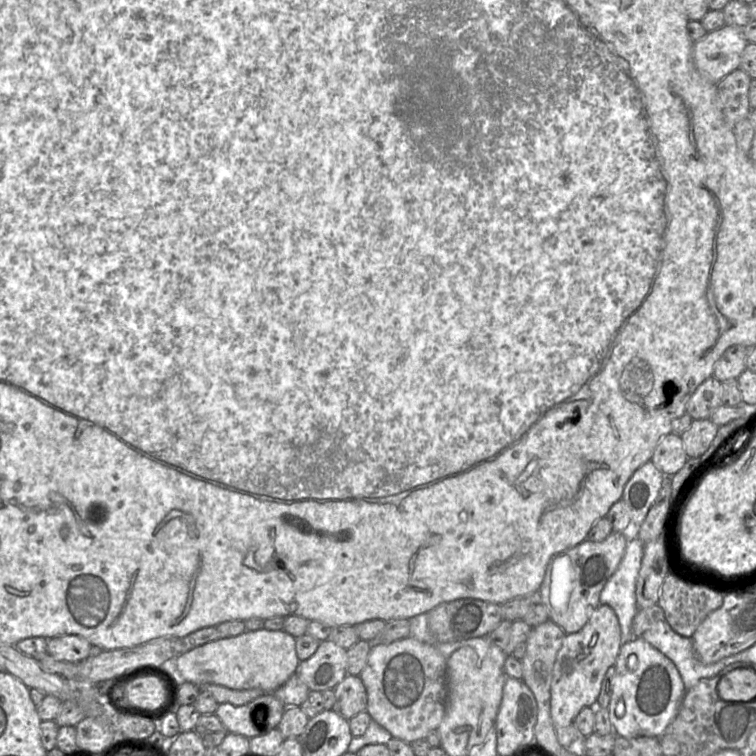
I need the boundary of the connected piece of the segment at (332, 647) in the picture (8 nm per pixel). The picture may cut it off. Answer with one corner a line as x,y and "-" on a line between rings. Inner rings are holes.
330,639
321,641
312,657
300,662
296,674
310,690
334,689
347,673
347,650

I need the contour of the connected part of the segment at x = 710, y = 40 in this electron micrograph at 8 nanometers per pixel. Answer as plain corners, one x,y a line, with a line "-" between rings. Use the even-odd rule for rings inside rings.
725,24
693,43
693,63
708,81
718,83
740,68
740,57
748,44
742,28

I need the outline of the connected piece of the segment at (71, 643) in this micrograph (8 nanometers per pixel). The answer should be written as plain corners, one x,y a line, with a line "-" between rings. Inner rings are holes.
63,635
47,639
47,654
54,659
78,663
93,653
94,647
82,636

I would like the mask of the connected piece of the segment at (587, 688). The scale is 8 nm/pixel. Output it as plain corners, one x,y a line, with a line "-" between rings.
599,605
580,631
564,636
553,666
550,687
551,719
555,728
572,724
582,708
596,701
605,673
615,664
620,647
620,625
608,605

